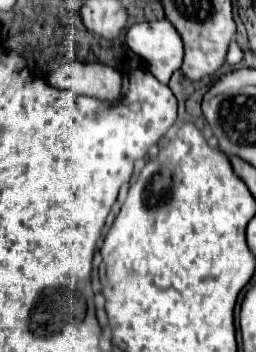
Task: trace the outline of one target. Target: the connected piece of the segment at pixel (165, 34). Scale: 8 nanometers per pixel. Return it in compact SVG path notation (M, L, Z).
M167 20L133 24L131 28L127 28L125 42L135 54L147 60L149 70L161 84L167 84L171 74L181 68L181 38L173 24Z

